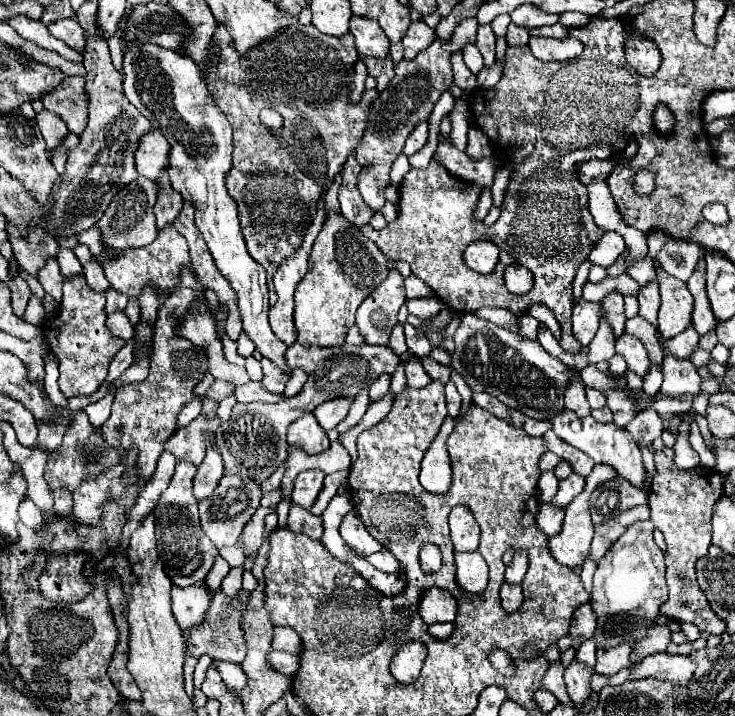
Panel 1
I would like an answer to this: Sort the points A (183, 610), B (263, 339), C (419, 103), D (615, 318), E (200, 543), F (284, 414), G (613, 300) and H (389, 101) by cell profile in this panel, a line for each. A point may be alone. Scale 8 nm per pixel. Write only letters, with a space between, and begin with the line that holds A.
A
B
C H
D G
E
F

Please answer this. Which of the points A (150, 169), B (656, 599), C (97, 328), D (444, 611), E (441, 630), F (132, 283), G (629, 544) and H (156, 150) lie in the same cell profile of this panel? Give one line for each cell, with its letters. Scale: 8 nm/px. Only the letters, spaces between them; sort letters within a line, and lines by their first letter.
A H
B G
C
D
E
F

